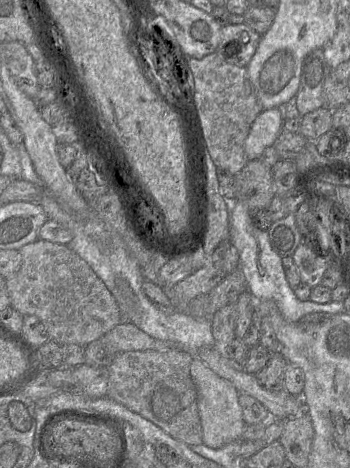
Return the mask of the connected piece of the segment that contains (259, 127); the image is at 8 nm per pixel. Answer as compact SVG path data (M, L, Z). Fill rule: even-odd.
M282 107L262 110L253 121L244 142L244 150L248 160L257 160L264 150L274 145L282 131Z

